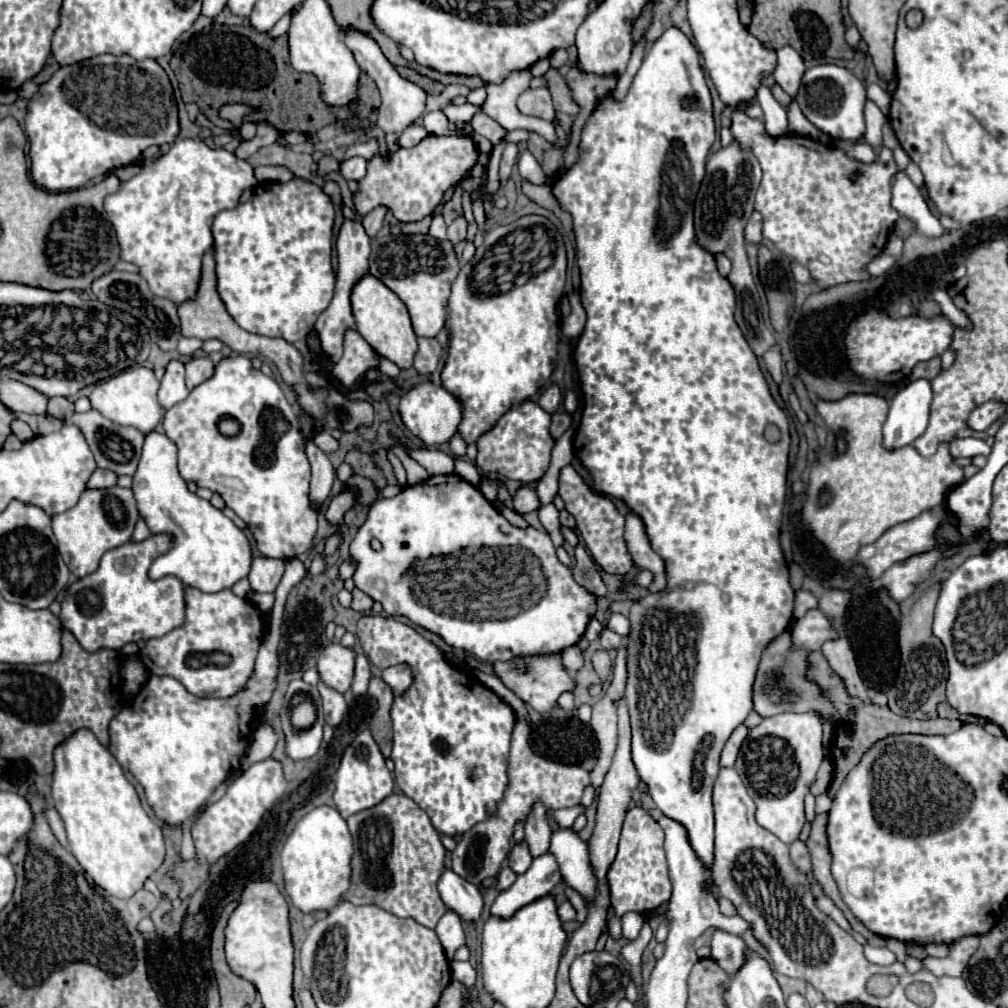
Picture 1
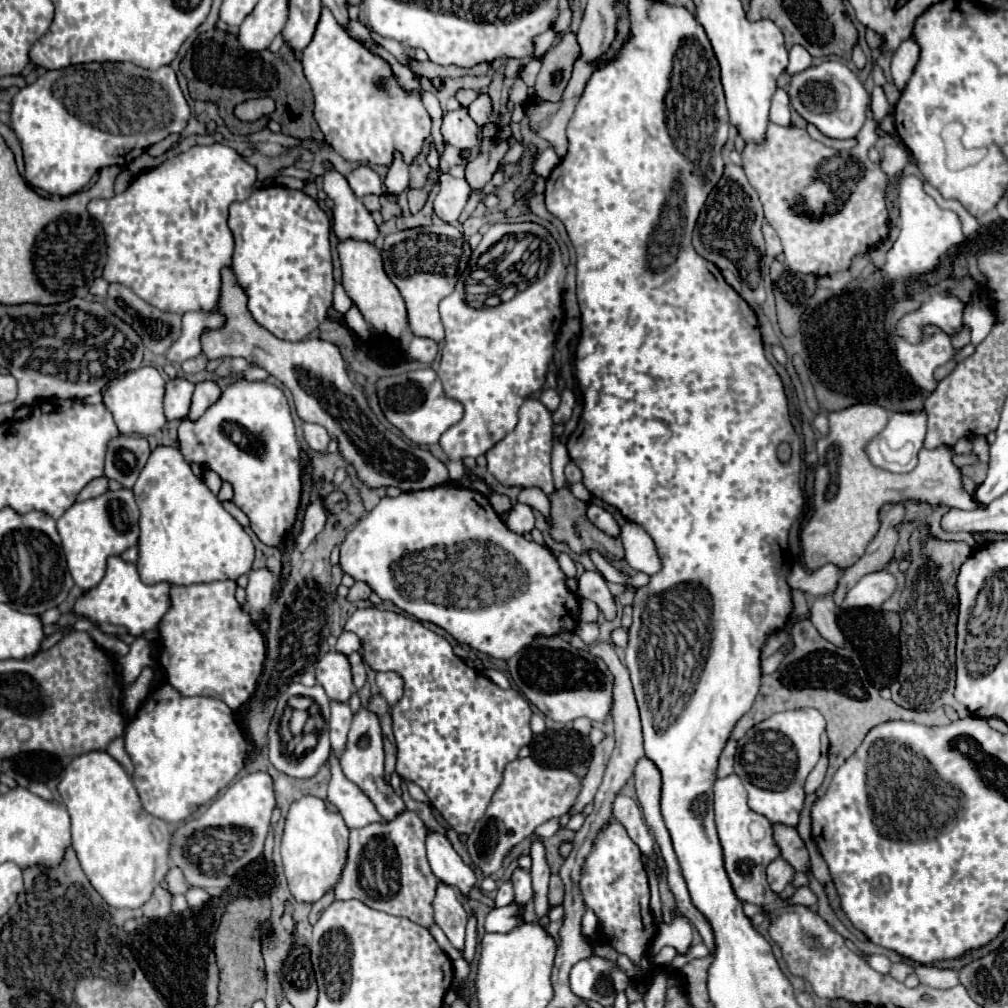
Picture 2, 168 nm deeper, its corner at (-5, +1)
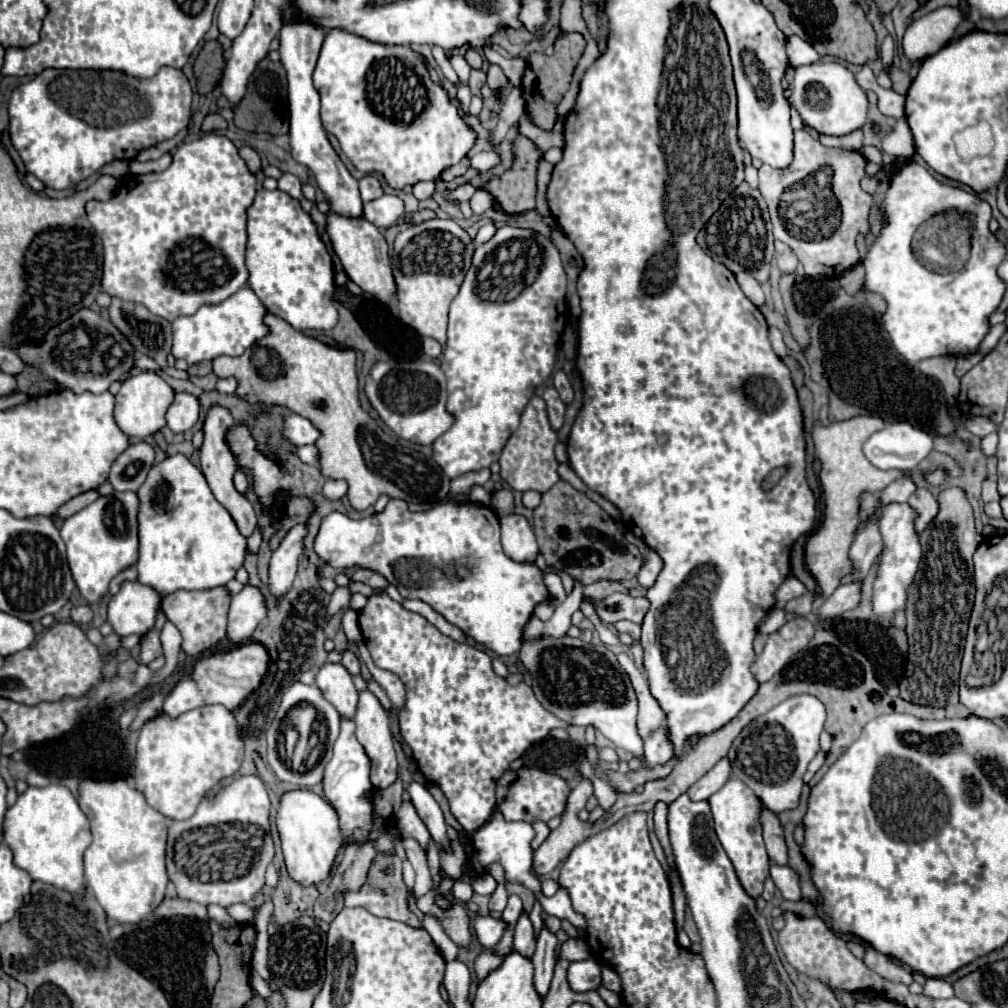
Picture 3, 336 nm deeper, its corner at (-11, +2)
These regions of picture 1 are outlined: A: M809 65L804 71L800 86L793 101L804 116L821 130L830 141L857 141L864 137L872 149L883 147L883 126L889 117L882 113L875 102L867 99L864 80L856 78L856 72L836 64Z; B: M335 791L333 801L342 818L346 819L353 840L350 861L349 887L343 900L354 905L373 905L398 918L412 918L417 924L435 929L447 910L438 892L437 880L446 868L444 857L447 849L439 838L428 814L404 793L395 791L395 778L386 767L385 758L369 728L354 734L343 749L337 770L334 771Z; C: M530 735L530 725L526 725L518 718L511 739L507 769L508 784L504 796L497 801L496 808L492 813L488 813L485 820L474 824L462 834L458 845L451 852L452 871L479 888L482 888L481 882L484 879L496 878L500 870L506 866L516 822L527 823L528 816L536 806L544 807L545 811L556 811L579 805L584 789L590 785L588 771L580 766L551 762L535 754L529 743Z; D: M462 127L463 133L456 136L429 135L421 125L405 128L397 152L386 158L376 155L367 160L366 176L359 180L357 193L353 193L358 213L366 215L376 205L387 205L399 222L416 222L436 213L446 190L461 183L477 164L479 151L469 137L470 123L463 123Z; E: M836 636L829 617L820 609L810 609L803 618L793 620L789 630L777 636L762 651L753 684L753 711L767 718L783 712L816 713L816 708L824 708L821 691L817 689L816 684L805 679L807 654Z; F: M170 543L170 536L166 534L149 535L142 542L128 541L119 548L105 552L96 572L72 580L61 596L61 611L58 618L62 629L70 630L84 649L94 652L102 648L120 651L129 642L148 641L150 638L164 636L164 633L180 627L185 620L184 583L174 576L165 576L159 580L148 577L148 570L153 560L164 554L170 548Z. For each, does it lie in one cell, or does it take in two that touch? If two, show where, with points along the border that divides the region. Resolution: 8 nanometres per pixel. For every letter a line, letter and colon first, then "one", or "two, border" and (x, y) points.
A: two, border (867, 99), (862, 111), (864, 119), (863, 136)
B: two, border (395, 791), (375, 805), (357, 811), (346, 819)
C: one
D: two, border (429, 135), (411, 147), (401, 147)
E: two, border (789, 629), (791, 637), (790, 647), (792, 649), (804, 648), (807, 651)
F: one

